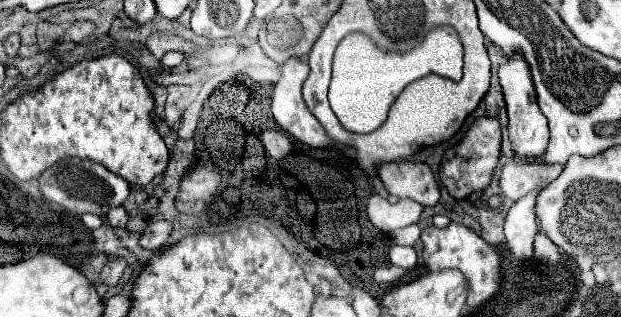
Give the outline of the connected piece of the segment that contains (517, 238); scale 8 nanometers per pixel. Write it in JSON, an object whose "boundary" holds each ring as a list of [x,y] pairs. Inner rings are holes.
{"boundary":[[[540,190],[520,198],[506,216],[506,226],[504,226],[506,242],[510,252],[518,260],[528,260],[532,256],[532,240],[534,240],[534,234],[538,232],[532,208],[534,208],[534,200],[538,192]]]}

